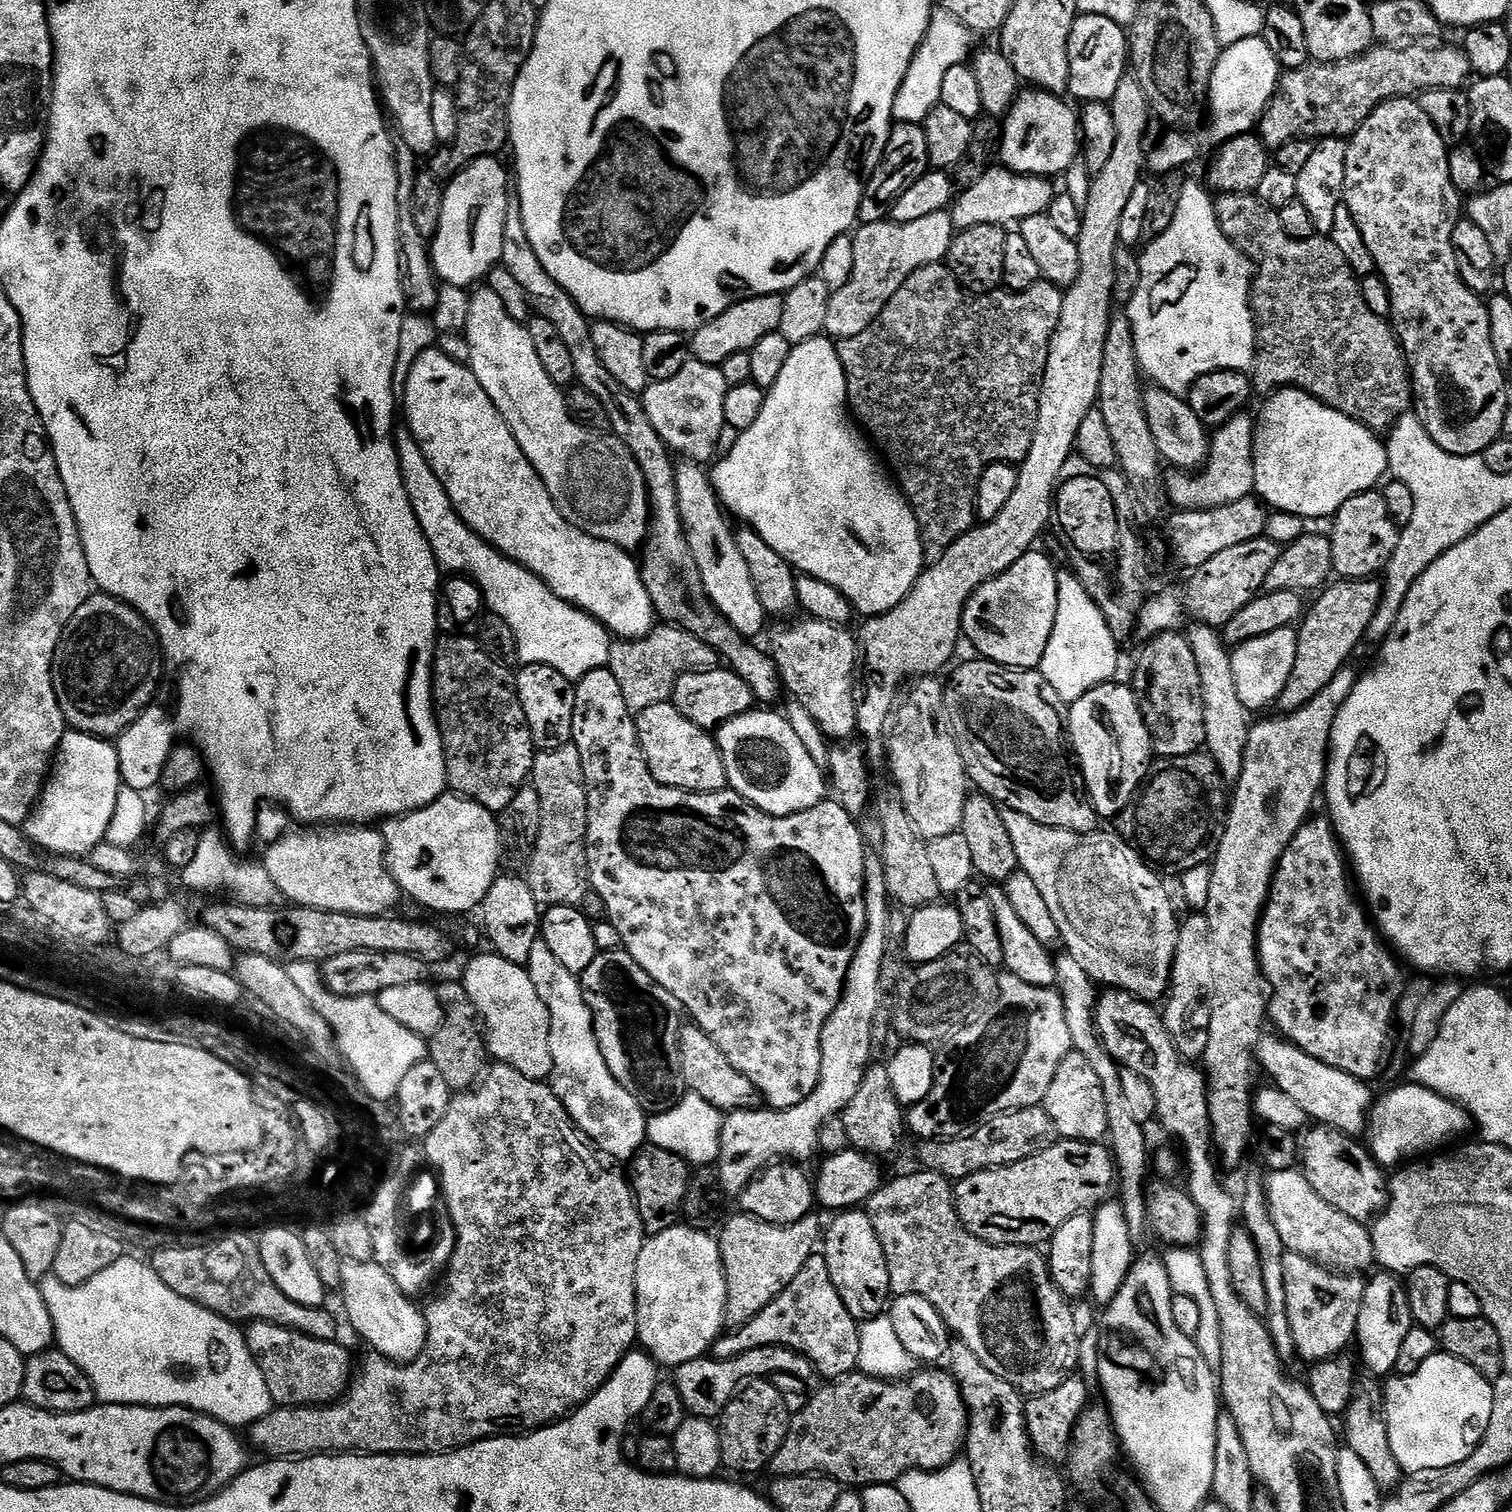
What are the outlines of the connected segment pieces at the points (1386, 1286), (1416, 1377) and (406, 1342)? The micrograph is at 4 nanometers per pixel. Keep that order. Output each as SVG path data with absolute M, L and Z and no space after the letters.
M1381 1271L1380 1276L1369 1279L1364 1285L1362 1310L1358 1310L1358 1326L1354 1337L1360 1347L1360 1360L1376 1376L1387 1377L1395 1373L1398 1354L1406 1334L1413 1328L1410 1298L1405 1281L1399 1275Z
M1440 1350L1426 1358L1414 1374L1393 1375L1387 1383L1383 1385L1384 1420L1388 1423L1390 1450L1401 1473L1452 1468L1474 1454L1486 1426L1490 1426L1493 1381L1478 1374L1474 1366L1466 1366L1466 1362Z
M371 1262L369 1264L356 1264L356 1263L345 1263L340 1270L340 1283L339 1287L341 1289L344 1288L344 1312L348 1315L348 1320L352 1323L352 1328L357 1332L358 1335L361 1336L362 1339L365 1340L366 1343L369 1344L371 1351L378 1356L385 1356L387 1360L392 1361L394 1364L411 1364L413 1360L417 1360L420 1357L420 1352L424 1348L424 1345L428 1342L428 1323L424 1321L424 1313L418 1307L415 1308L413 1301L409 1299L409 1297L404 1295L402 1289L400 1289L400 1285L394 1282L394 1278L392 1277L391 1271L387 1267L384 1267L381 1264Z

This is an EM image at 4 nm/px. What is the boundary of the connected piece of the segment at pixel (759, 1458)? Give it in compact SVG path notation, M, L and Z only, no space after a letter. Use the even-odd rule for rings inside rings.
M771 1379L754 1380L743 1385L718 1417L721 1465L732 1472L760 1472L763 1468L765 1471L788 1436L789 1419L790 1413L778 1390L774 1390Z

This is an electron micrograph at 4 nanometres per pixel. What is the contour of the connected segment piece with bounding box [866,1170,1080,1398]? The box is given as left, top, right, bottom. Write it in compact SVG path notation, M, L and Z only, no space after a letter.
M919 1170L912 1172L909 1176L900 1176L897 1180L885 1183L878 1191L866 1201L866 1211L874 1234L882 1246L884 1261L888 1267L888 1286L893 1297L898 1296L921 1296L934 1306L944 1325L948 1327L949 1333L959 1343L966 1345L974 1354L978 1354L978 1362L990 1370L990 1374L998 1374L1010 1386L1014 1386L1016 1391L1025 1397L1041 1396L1058 1386L1062 1386L1069 1376L1077 1371L1076 1363L1080 1360L1080 1328L1076 1325L1076 1316L1072 1313L1069 1297L1063 1296L1058 1290L1058 1286L1052 1283L1052 1272L1048 1268L1048 1261L1043 1251L1032 1246L1022 1244L988 1244L985 1240L979 1240L965 1230L956 1219L956 1206L954 1203L953 1185L944 1176L939 1176L937 1172Z

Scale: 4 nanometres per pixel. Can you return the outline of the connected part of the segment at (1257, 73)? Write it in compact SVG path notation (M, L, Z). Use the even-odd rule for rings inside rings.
M1260 35L1234 42L1221 51L1210 78L1208 103L1206 105L1206 129L1213 146L1225 144L1236 136L1247 136L1259 125L1268 104L1274 98L1280 81L1280 63L1270 54L1270 46Z

